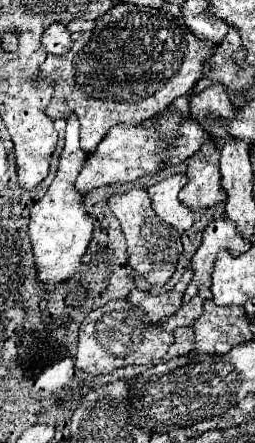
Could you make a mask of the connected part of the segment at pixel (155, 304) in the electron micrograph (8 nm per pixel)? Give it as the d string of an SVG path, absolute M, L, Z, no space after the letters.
M187 267L185 273L183 273L183 277L179 279L179 283L177 283L171 291L167 291L167 293L163 293L163 295L151 295L151 293L147 293L147 291L137 291L137 289L133 289L133 291L129 293L127 301L129 301L131 305L135 305L135 307L141 307L141 309L147 313L147 317L149 317L151 323L157 323L161 317L173 315L173 313L181 307L181 297L183 297L183 293L185 293L191 277L193 277L191 267Z

